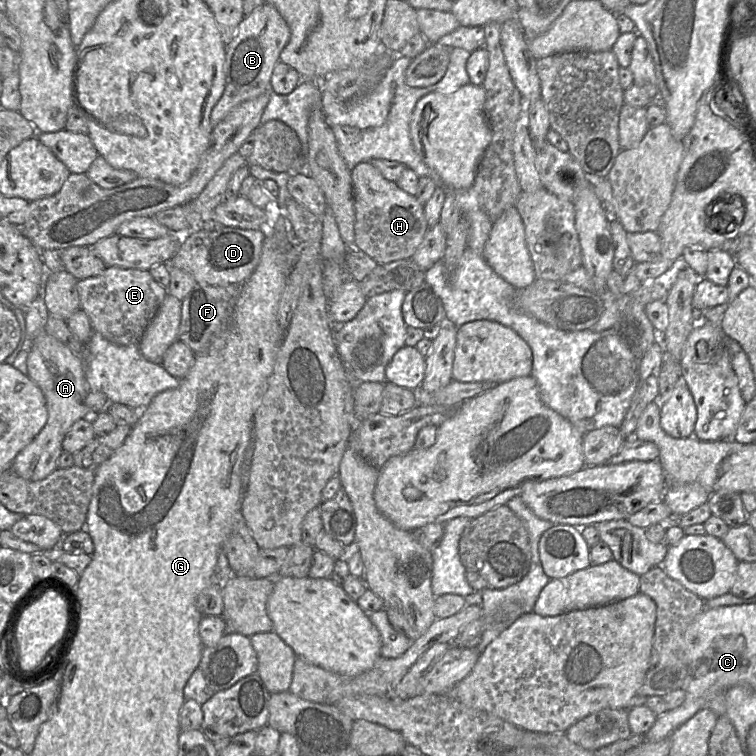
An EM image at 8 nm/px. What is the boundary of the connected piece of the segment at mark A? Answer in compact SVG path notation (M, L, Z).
M46 331L31 343L27 367L27 376L37 384L45 397L48 419L34 440L16 456L11 470L25 480L39 481L58 468L58 459L63 452L62 443L72 425L95 414L92 414L85 404L90 390L86 380L84 359Z

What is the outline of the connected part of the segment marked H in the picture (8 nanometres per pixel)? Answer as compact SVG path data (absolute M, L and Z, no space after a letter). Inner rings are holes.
M370 162L358 163L351 170L351 180L355 209L354 249L364 252L377 264L410 259L429 228L423 206L414 195L385 179Z

